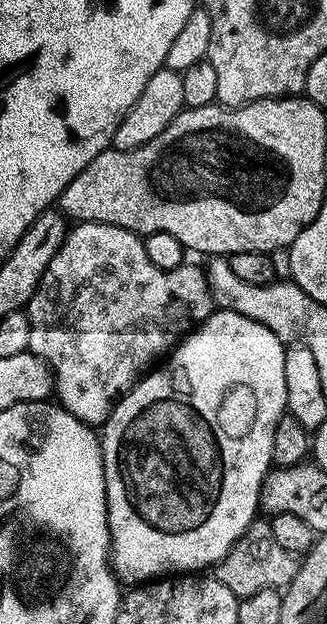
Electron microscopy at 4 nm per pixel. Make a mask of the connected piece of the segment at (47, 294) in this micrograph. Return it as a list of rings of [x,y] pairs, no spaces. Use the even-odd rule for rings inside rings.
[[[81,221],[69,228],[59,251],[54,255],[54,259],[50,259],[50,267],[46,267],[46,271],[34,291],[34,295],[28,301],[26,314],[29,319],[30,337],[27,352],[34,354],[38,359],[42,359],[48,364],[48,368],[52,370],[54,397],[60,408],[70,411],[70,415],[74,415],[74,419],[78,419],[82,423],[93,427],[100,427],[103,426],[104,422],[112,414],[117,403],[143,377],[148,376],[153,366],[161,359],[167,358],[168,354],[180,344],[185,334],[193,327],[199,325],[201,321],[205,321],[206,318],[212,316],[213,312],[214,306],[212,304],[212,296],[208,290],[208,278],[201,266],[199,269],[196,265],[185,263],[173,269],[154,267],[154,263],[150,263],[150,259],[146,255],[146,247],[143,240],[137,234],[126,231],[122,227],[114,227],[106,223]]]

